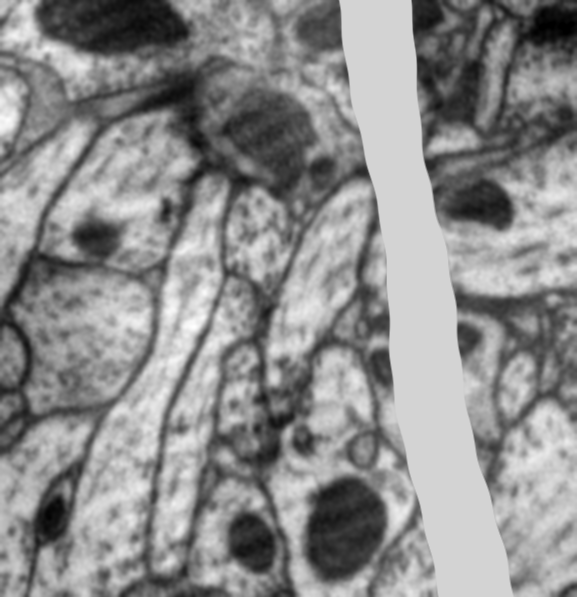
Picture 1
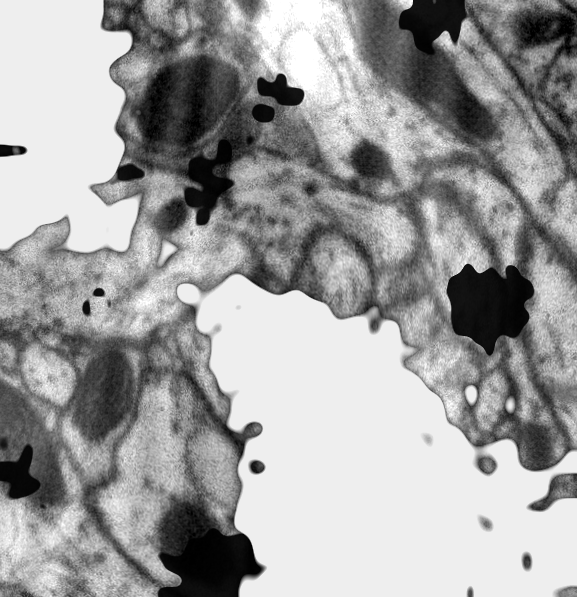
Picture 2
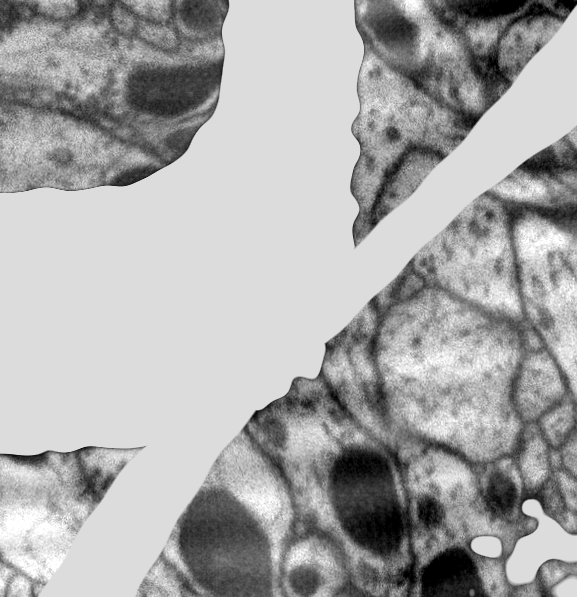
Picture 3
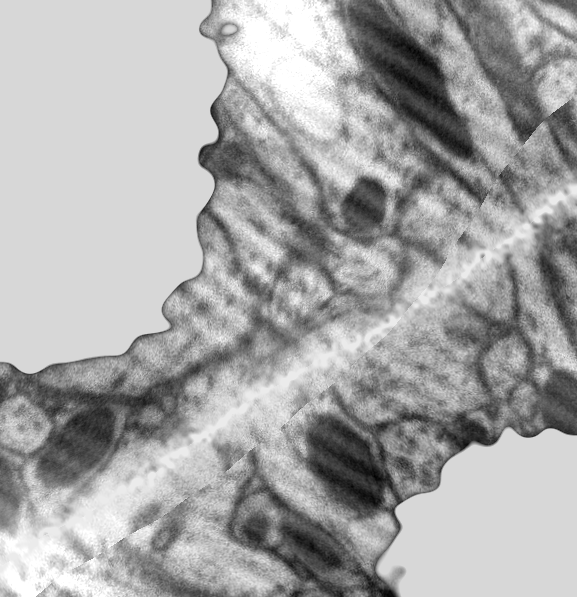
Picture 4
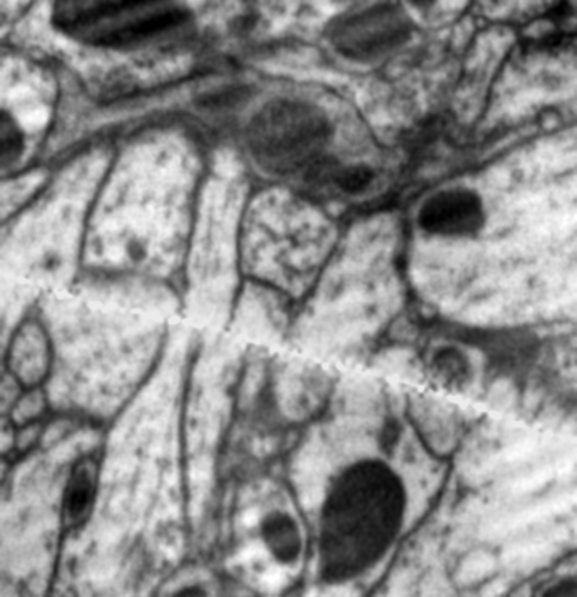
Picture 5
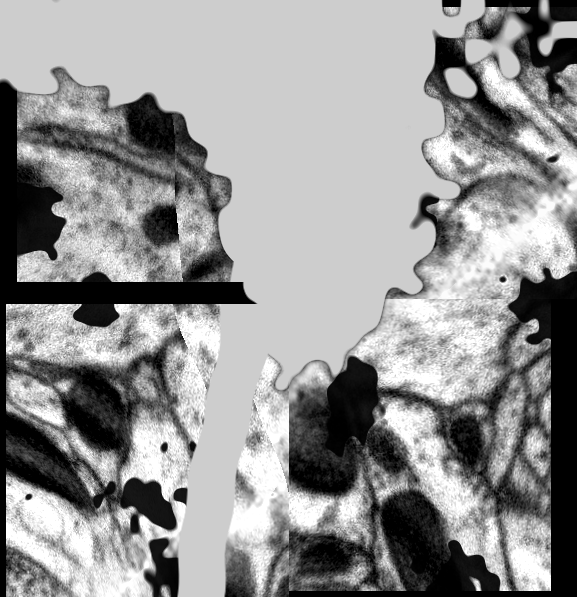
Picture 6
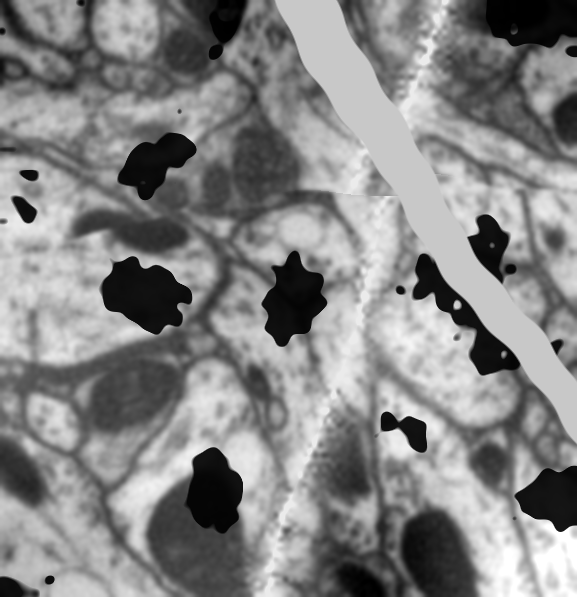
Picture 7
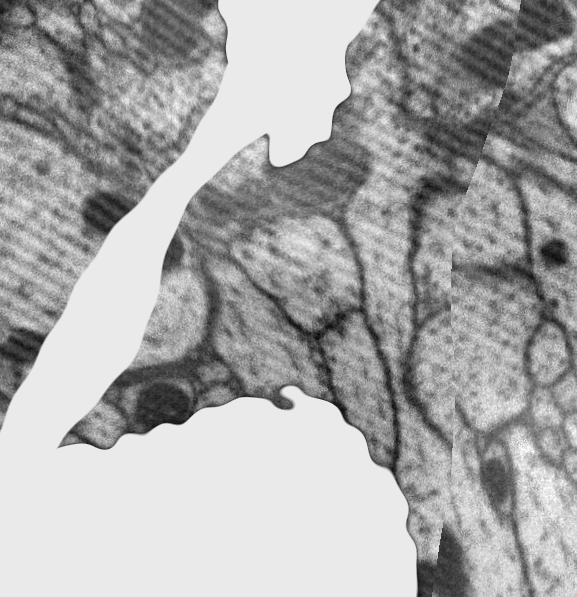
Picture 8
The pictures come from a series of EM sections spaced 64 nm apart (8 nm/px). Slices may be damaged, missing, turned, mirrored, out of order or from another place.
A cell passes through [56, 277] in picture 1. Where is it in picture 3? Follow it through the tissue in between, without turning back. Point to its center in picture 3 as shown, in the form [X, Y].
[451, 373]

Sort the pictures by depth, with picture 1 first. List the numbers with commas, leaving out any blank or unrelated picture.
1, 5, 8, 7, 3, 6, 2, 4

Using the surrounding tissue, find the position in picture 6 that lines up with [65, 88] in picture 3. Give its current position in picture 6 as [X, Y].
[81, 127]

